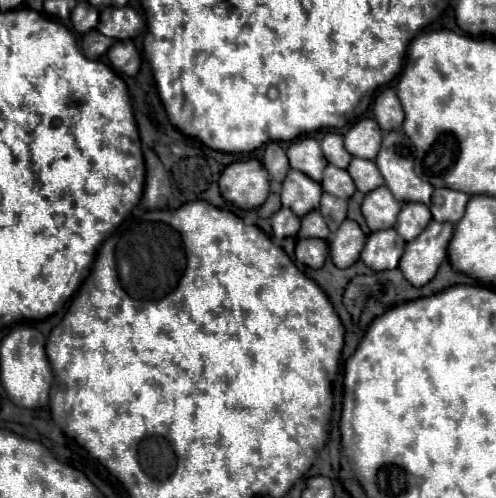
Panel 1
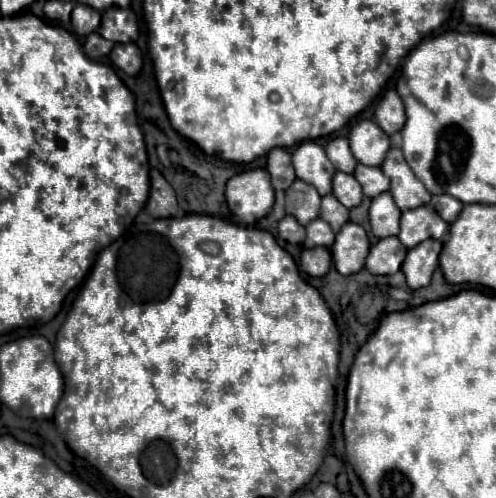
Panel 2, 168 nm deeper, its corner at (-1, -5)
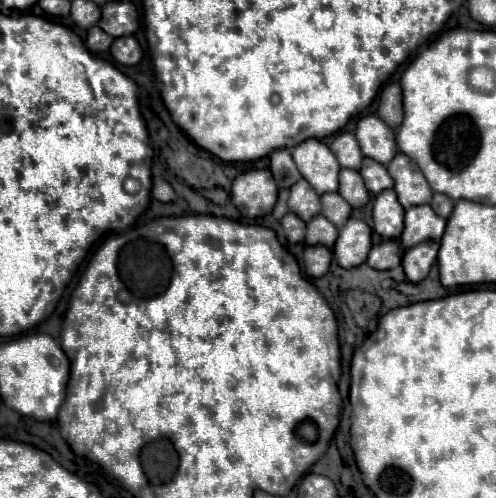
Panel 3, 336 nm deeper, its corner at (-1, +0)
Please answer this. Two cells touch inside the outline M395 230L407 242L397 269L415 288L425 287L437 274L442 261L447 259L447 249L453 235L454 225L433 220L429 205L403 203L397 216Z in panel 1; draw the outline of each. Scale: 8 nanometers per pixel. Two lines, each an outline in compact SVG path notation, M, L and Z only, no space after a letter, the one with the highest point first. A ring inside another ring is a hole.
M403 203L397 216L396 232L405 242L417 238L433 220L429 205L422 203Z
M432 220L417 238L406 243L397 269L409 284L420 288L430 283L442 261L447 259L453 230L453 224Z

